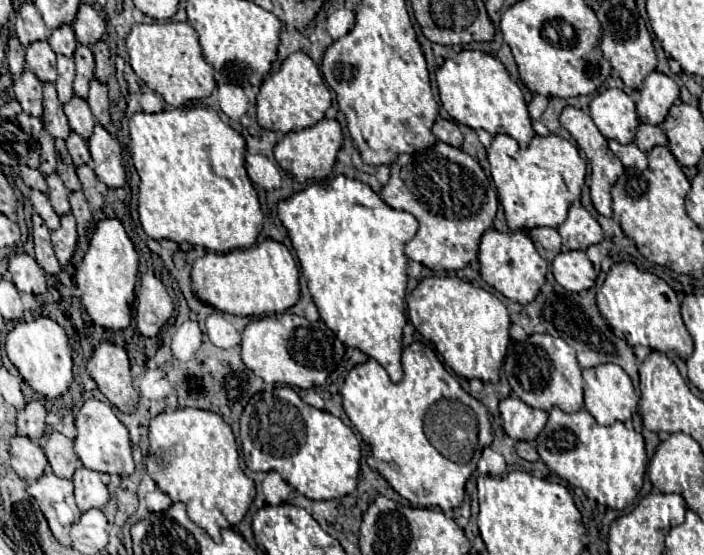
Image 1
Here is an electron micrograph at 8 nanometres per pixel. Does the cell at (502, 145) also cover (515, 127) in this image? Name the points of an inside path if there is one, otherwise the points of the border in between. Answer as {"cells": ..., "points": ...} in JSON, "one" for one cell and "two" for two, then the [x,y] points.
{"cells":"two","points":[[493,136],[499,134],[509,135],[518,142],[518,145],[521,148],[526,148],[530,144],[530,141],[535,137],[535,134]]}

